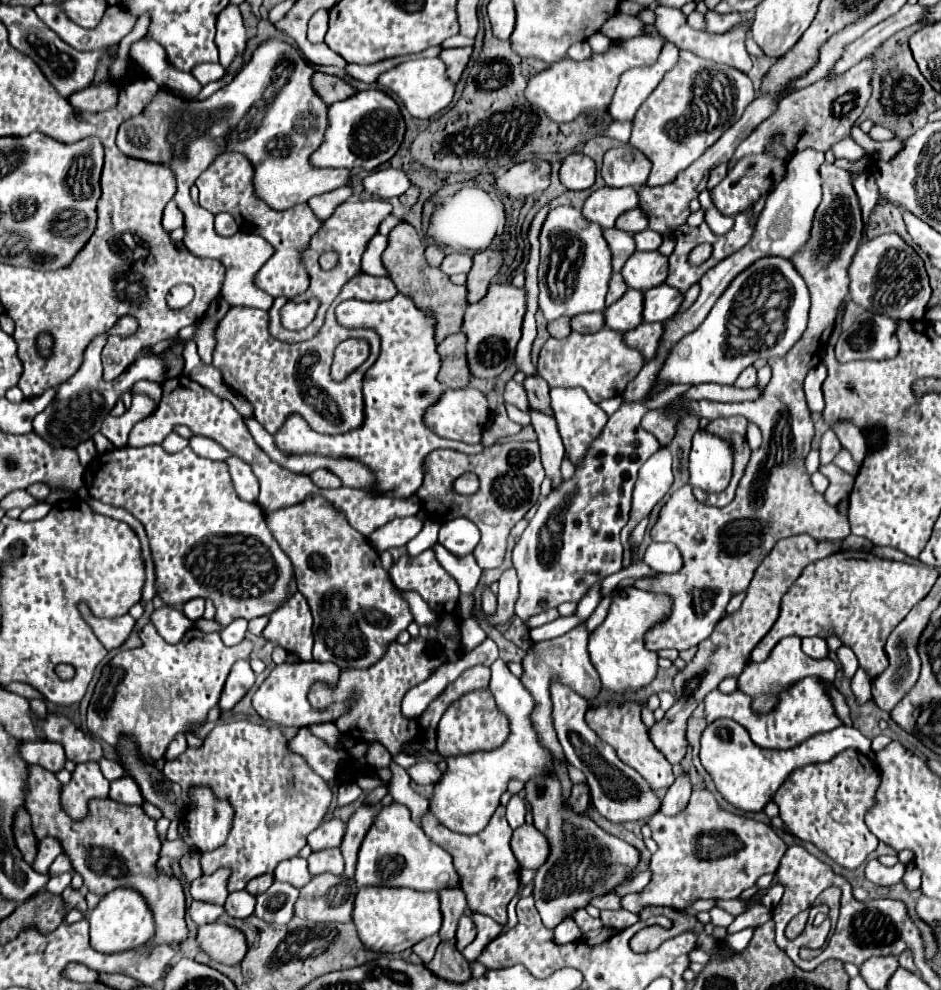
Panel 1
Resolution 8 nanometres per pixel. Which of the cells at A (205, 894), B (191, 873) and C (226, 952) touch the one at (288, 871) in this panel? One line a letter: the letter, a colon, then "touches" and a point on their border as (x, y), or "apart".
A: apart
B: apart
C: apart

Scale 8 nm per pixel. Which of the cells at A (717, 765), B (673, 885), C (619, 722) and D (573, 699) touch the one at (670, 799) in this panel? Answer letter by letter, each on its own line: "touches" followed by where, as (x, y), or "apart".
A: apart
B: touches (681, 809)
C: touches (670, 784)
D: touches (661, 804)

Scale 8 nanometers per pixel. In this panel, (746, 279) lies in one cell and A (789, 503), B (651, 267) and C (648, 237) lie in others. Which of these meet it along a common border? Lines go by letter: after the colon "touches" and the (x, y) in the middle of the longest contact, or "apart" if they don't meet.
A: touches (807, 313)
B: apart
C: apart

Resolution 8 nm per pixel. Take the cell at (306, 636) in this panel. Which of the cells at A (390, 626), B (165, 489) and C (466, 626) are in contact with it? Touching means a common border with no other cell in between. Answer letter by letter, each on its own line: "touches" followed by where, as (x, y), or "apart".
A: touches (312, 619)
B: touches (281, 605)
C: apart

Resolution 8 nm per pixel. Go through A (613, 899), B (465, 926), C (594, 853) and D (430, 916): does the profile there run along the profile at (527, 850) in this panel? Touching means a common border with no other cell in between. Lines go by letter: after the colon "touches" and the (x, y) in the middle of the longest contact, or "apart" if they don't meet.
A: apart
B: apart
C: touches (547, 842)
D: apart

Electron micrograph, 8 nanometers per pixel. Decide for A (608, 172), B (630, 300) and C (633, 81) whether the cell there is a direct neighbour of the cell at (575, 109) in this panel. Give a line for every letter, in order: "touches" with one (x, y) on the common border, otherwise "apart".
A: apart
B: apart
C: touches (631, 69)

